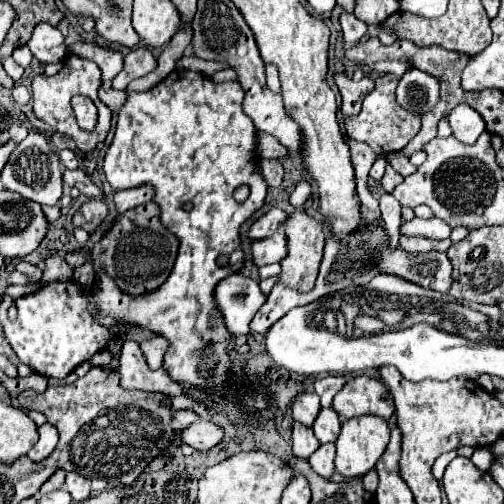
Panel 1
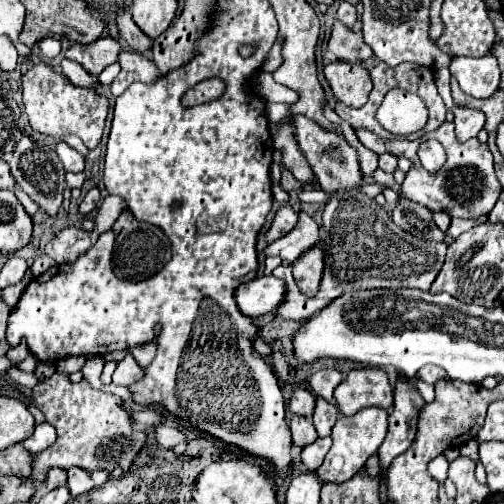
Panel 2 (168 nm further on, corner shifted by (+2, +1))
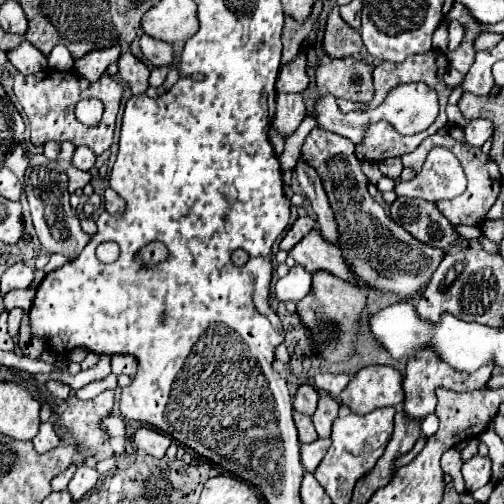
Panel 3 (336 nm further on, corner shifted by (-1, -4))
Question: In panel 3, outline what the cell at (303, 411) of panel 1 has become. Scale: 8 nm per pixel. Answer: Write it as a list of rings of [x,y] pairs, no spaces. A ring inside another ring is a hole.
[[[308,384],[300,386],[294,396],[294,410],[302,412],[306,416],[312,416],[316,410],[316,404],[318,404],[318,392]]]

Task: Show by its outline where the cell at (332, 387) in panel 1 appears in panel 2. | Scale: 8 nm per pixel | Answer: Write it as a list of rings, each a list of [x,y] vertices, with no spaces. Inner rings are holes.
[[[321,369],[321,371],[315,371],[311,375],[309,385],[315,391],[315,395],[331,401],[333,399],[333,389],[341,383],[341,379],[343,379],[341,371],[337,371],[337,369]]]

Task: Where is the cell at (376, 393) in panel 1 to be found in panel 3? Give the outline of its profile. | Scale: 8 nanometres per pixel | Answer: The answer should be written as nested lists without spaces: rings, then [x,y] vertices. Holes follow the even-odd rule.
[[[366,366],[354,374],[348,388],[340,394],[340,400],[354,414],[398,406],[404,400],[402,376],[392,366]]]

